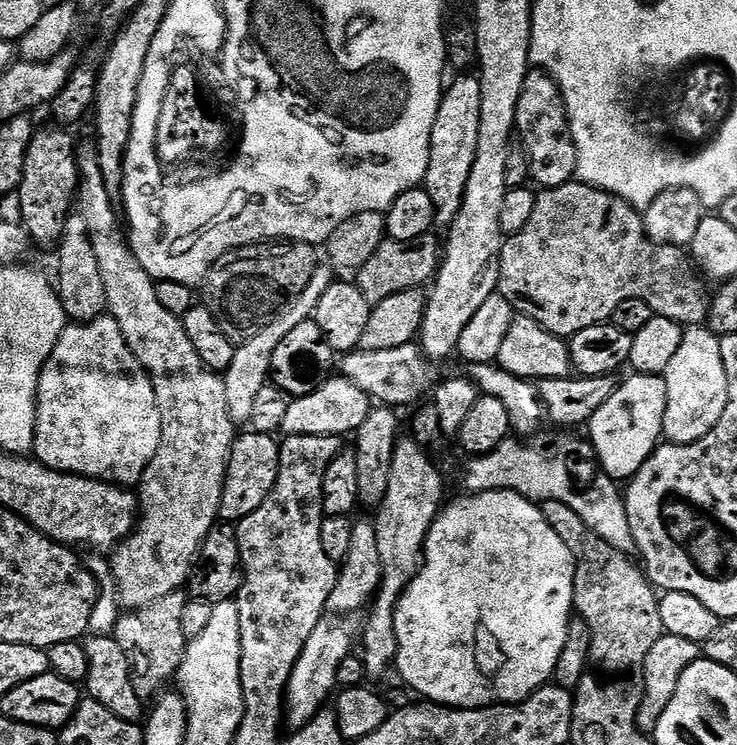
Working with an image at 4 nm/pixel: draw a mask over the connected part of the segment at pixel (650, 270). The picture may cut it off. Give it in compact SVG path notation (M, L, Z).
M579 182L543 189L534 202L530 222L500 246L498 294L510 302L513 313L529 316L538 326L561 338L571 338L578 330L586 330L586 326L611 321L614 309L630 298L646 302L655 315L670 318L681 326L703 325L710 300L707 295L704 297L699 279L684 248L656 244L648 237L643 215L637 209L622 198Z

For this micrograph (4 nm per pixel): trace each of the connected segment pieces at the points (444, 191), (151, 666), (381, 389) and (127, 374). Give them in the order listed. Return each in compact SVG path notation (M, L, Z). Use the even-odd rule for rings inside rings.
M460 74L457 80L447 85L444 95L440 98L438 114L434 118L434 126L430 134L430 162L426 170L426 178L422 185L425 192L430 194L430 202L434 204L436 224L450 226L462 206L462 198L466 190L466 182L470 182L470 166L474 166L474 154L478 150L478 122L480 121L480 107L482 106L482 90L480 77L476 74Z
M183 591L171 592L154 598L148 606L125 611L116 624L114 635L118 646L122 646L122 654L126 654L126 662L130 662L132 685L141 701L151 701L165 687L163 684L180 671L188 648L188 639L182 634L182 613L186 611L188 601L189 597Z
M415 343L398 346L394 350L366 350L347 353L339 361L339 375L345 376L358 390L362 390L373 401L384 406L401 406L411 400L419 401L424 391L431 389L434 379L428 373L430 361L424 352Z
M105 314L97 320L69 323L38 382L36 437L32 443L35 459L55 472L89 476L91 480L105 480L107 484L136 486L154 454L158 454L161 442L162 414L158 410L158 398L154 398L154 386L134 358L116 319Z

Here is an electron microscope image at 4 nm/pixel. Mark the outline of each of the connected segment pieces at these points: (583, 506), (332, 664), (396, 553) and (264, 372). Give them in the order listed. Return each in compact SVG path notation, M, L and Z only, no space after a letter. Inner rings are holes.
M509 438L502 441L490 454L471 457L467 461L468 469L464 472L464 484L468 487L465 489L472 494L517 492L533 502L557 500L570 506L570 510L574 510L574 514L578 514L578 518L582 518L582 522L591 532L598 534L598 538L620 552L635 553L636 543L630 530L630 518L624 505L626 496L621 485L603 470L597 471L597 476L592 476L589 480L575 480L572 471L576 468L576 460L570 453L556 452L553 456L547 456L528 443L532 442Z
M325 618L314 626L314 634L306 638L306 646L302 646L302 654L298 662L294 662L294 670L288 679L286 699L283 711L286 713L286 724L289 729L304 728L325 707L324 704L337 691L336 671L344 664L344 659L352 652L352 639L357 639L358 624L352 618Z
M411 438L397 439L394 462L390 462L390 486L386 486L386 498L374 516L378 558L382 566L380 586L371 601L364 624L362 620L362 640L364 636L364 668L372 676L380 676L396 659L398 638L394 630L394 614L400 596L415 578L422 563L424 543L428 531L445 503L444 480L438 469L427 456L425 445Z
M317 267L316 273L312 275L306 286L306 290L302 290L302 294L298 294L298 298L294 298L291 304L280 315L275 316L265 328L258 330L258 334L254 334L254 338L250 338L245 344L237 347L234 362L230 362L228 371L222 376L226 386L226 406L230 408L230 418L233 424L244 426L249 423L257 393L260 393L263 386L269 383L272 359L274 358L274 350L278 350L278 342L282 342L282 338L286 338L286 334L290 334L290 330L294 330L294 326L298 326L303 320L313 319L322 294L326 294L326 290L334 283L332 275L334 272L331 267Z

